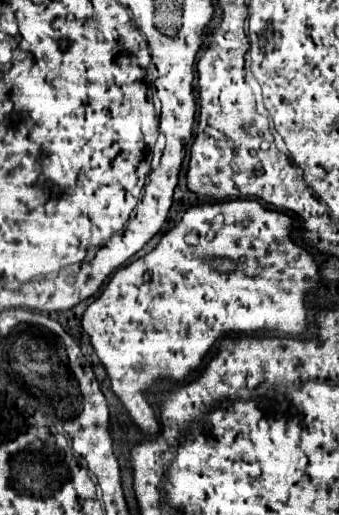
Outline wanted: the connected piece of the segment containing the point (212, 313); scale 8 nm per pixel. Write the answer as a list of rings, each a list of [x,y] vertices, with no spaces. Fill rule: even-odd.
[[[230,200],[194,206],[186,210],[184,218],[166,236],[162,236],[160,244],[150,254],[118,270],[106,284],[102,294],[96,298],[96,302],[88,306],[82,316],[82,328],[88,332],[92,346],[110,376],[114,394],[122,400],[132,422],[144,434],[156,434],[160,430],[154,410],[144,396],[144,390],[150,388],[158,378],[184,380],[192,370],[200,366],[202,358],[210,352],[216,340],[232,332],[280,330],[284,334],[296,336],[306,330],[306,290],[320,284],[320,274],[314,258],[302,246],[292,242],[292,238],[288,236],[290,232],[292,220],[286,214],[264,208],[256,200]],[[218,214],[232,222],[242,222],[244,218],[250,218],[250,238],[258,236],[264,244],[264,248],[260,250],[264,254],[264,258],[260,258],[260,274],[244,274],[244,268],[240,268],[240,260],[230,260],[230,264],[222,264],[222,252],[218,252],[216,240],[206,240],[206,234],[212,228],[212,220]]]

